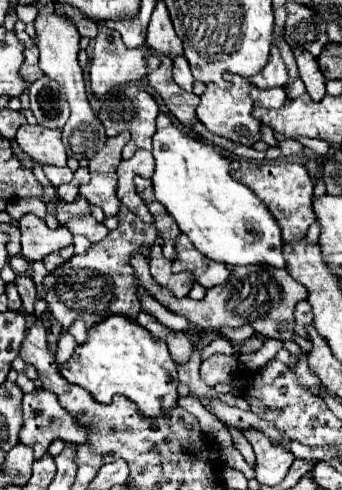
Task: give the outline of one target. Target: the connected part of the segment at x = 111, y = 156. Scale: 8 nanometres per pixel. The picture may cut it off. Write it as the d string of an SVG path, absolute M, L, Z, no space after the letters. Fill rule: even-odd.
M121 132L113 138L107 138L101 152L97 152L89 160L89 172L91 182L81 186L79 194L99 206L105 216L115 216L119 210L119 198L117 198L117 166L121 162L121 150L129 142L129 134Z

